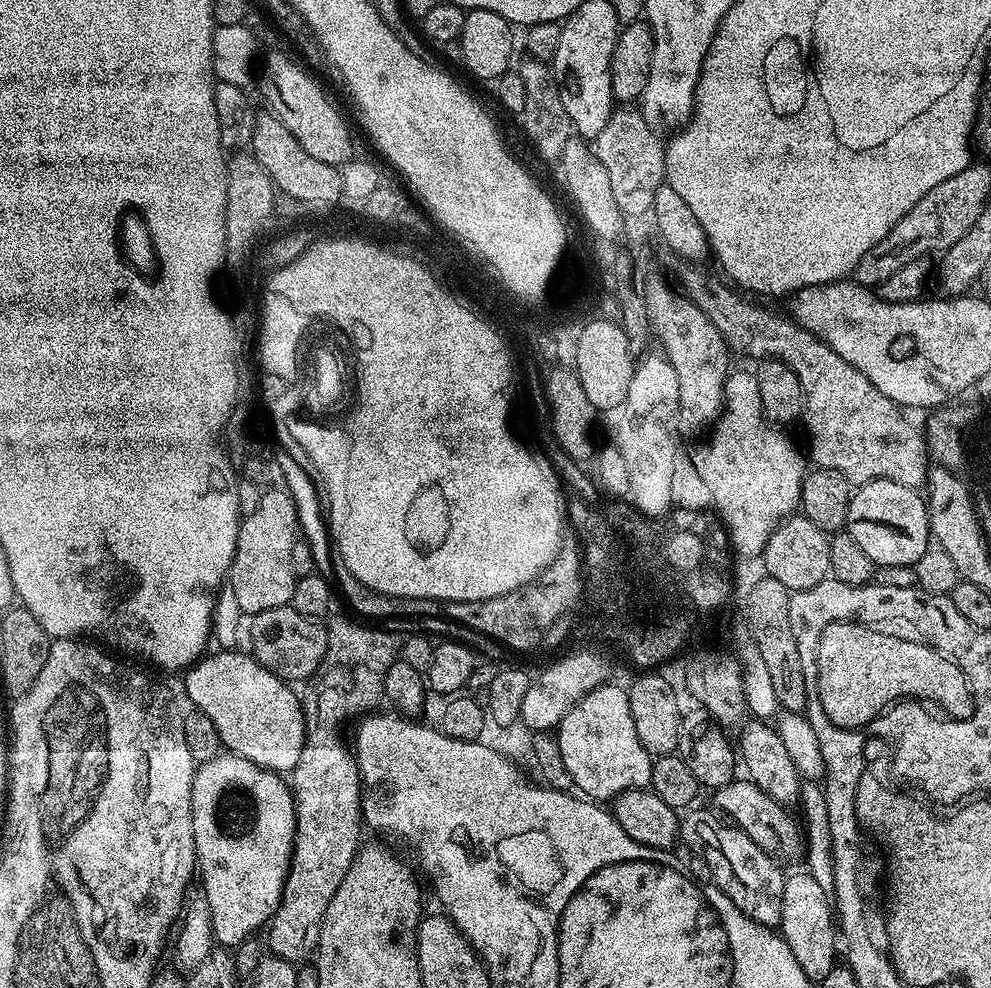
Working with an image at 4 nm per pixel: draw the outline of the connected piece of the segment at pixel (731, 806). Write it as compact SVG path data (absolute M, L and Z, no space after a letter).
M736 778L733 779L732 783L727 784L725 788L715 789L714 796L716 796L717 804L715 807L729 821L734 822L735 827L742 829L750 838L754 838L754 842L758 842L758 846L762 846L762 850L766 855L780 862L794 859L799 852L801 855L801 821L799 819L796 821L788 813L791 811L785 805L780 804L774 798L770 798L770 794L766 794L757 784L752 783L747 778Z

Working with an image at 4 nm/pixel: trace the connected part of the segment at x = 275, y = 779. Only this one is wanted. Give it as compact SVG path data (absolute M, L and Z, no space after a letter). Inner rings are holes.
M221 754L212 760L197 767L192 779L192 825L194 826L194 846L196 847L196 863L198 865L198 880L204 883L202 898L208 904L208 909L212 915L212 935L217 945L225 944L229 950L235 949L237 945L243 943L253 934L259 933L272 919L272 915L278 910L282 890L284 889L284 879L288 876L288 870L292 861L292 842L296 833L296 804L292 801L292 789L287 783L284 784L279 775L269 772L267 768L260 768L254 762L250 762L241 756L231 754ZM228 812L240 812L240 817L235 820L228 816Z

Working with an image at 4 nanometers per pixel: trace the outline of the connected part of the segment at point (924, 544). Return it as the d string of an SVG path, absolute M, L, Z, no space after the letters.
M874 480L859 485L848 502L846 531L866 550L873 565L915 566L930 547L928 506L917 489L896 481Z

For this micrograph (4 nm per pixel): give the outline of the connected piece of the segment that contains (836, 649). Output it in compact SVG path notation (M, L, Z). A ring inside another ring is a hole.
M855 622L826 626L817 644L820 644L816 648L818 706L834 726L867 729L883 708L903 696L909 696L912 702L937 704L932 706L945 708L948 711L945 713L957 720L972 714L972 689L968 687L964 671L935 648L894 638Z

